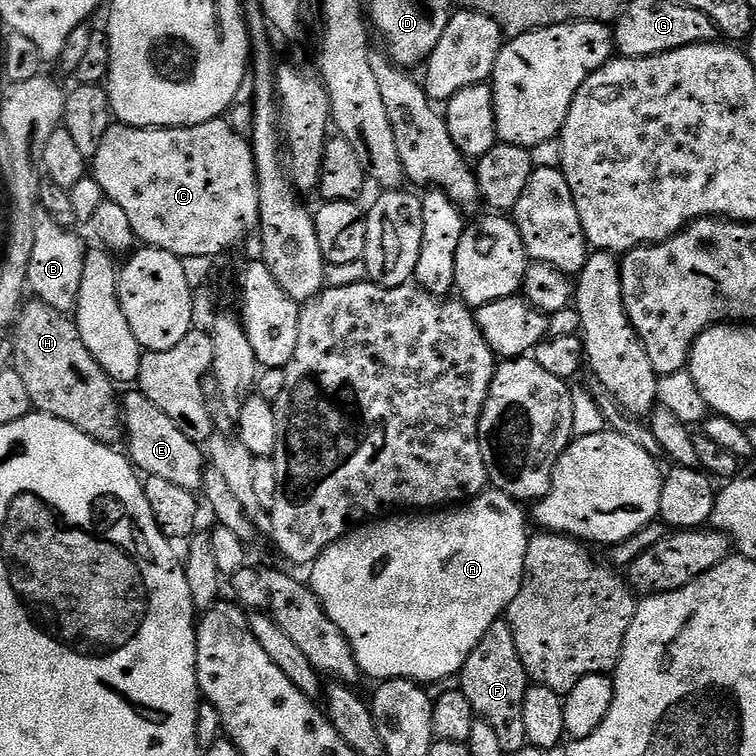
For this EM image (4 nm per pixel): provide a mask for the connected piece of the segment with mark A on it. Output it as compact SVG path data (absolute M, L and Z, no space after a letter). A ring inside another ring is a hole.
M486 490L481 496L447 510L428 510L423 514L392 514L387 518L376 518L353 527L341 540L335 540L318 559L310 565L312 580L310 587L314 595L322 602L326 614L338 626L338 630L350 642L354 650L354 658L358 662L361 673L365 677L373 676L373 681L414 680L421 686L447 681L447 676L455 677L460 667L470 658L474 646L482 642L482 638L494 626L494 622L507 613L514 602L524 577L526 550L530 539L530 531L524 525L524 512L519 503L507 496L505 492Z

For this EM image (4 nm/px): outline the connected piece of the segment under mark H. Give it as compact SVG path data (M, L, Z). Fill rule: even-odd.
M35 298L29 299L20 308L14 321L14 331L11 337L14 342L14 354L12 362L16 373L22 377L22 382L30 393L30 402L37 412L44 412L48 416L58 418L62 422L70 422L82 434L100 444L116 446L125 439L124 414L122 411L122 400L116 392L117 385L113 384L106 370L94 362L94 354L86 350L82 343L82 334L78 334L78 326L71 315L54 310L54 306L46 306L46 302Z

